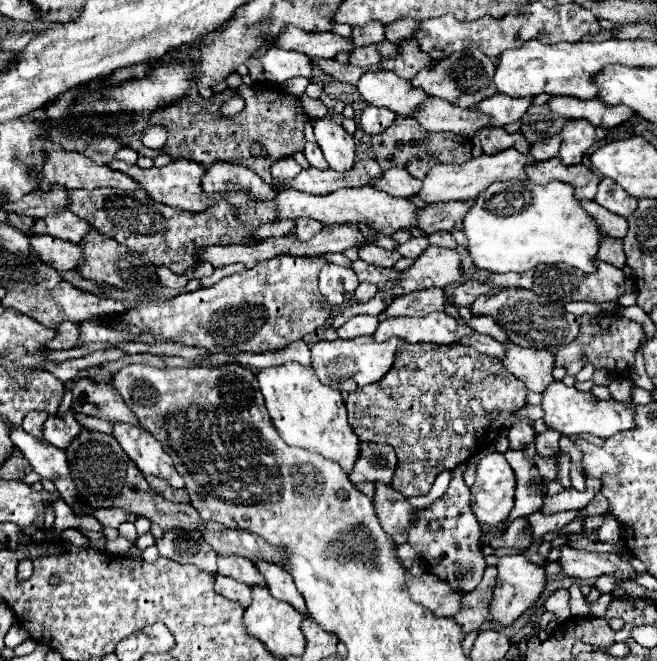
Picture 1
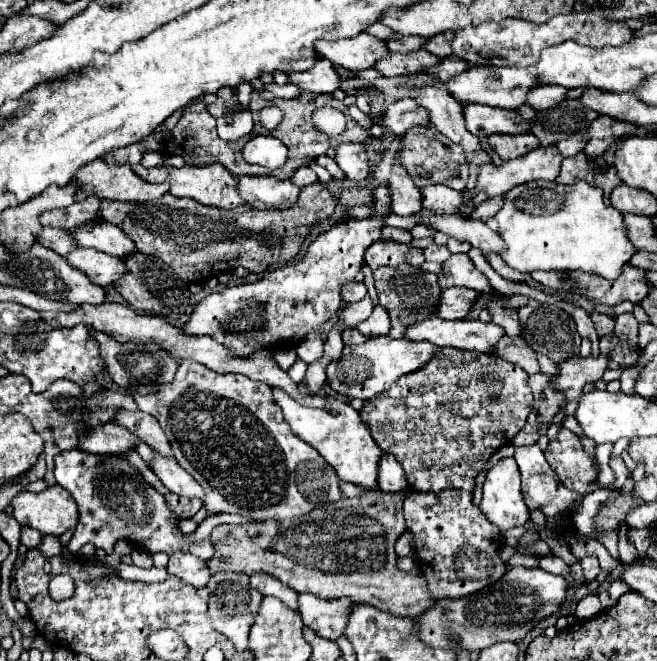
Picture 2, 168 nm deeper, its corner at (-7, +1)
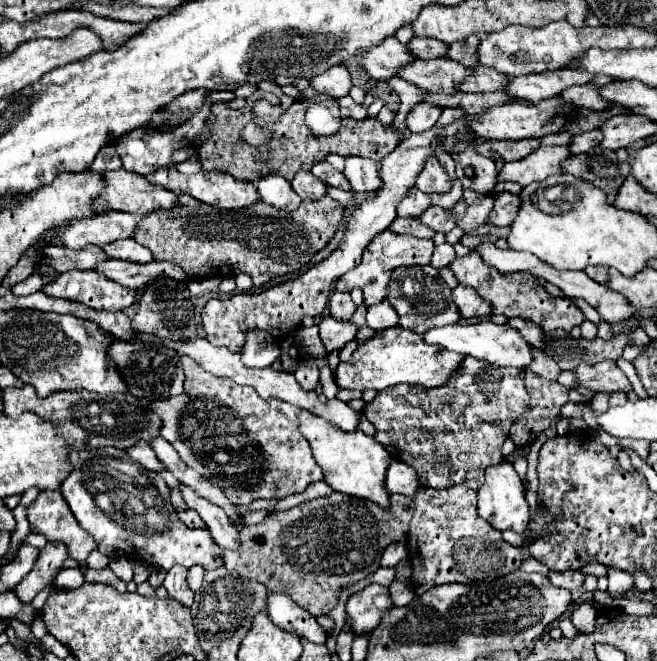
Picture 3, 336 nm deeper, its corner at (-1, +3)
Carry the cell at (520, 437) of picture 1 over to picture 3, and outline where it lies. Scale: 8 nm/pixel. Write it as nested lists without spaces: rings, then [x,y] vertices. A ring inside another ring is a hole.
[[[526,371],[526,389],[532,399],[530,409],[538,409],[540,415],[554,419],[560,413],[560,405],[568,401],[568,389],[558,381],[546,381],[532,371]]]

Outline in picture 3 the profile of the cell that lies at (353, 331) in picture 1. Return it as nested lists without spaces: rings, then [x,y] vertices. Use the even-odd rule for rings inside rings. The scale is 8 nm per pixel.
[[[380,301],[378,305],[370,305],[366,313],[366,325],[374,331],[382,331],[398,325],[398,313],[388,301]]]

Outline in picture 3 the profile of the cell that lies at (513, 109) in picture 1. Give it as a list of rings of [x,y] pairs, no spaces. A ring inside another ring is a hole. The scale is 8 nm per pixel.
[[[572,85],[568,89],[564,89],[560,95],[556,95],[558,99],[566,101],[566,103],[572,103],[576,107],[586,107],[586,109],[606,109],[610,103],[604,101],[600,95],[598,95],[598,87],[594,85]]]

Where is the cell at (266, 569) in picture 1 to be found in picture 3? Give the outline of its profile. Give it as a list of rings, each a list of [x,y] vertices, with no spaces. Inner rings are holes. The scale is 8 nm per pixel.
[[[370,583],[362,593],[352,595],[346,601],[346,615],[350,617],[348,627],[354,635],[368,635],[374,627],[378,627],[382,615],[392,607],[392,599],[388,587],[378,583]]]

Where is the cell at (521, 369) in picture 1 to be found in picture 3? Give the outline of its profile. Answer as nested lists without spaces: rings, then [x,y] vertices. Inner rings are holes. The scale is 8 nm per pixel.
[[[598,361],[590,365],[580,365],[576,371],[576,383],[592,391],[630,391],[630,381],[616,367],[614,361]]]

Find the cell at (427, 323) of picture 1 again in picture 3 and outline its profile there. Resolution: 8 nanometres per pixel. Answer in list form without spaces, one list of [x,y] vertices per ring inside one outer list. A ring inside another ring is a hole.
[[[492,321],[458,323],[458,325],[446,325],[446,327],[438,327],[438,329],[428,329],[422,337],[424,337],[426,343],[446,347],[448,351],[454,351],[454,353],[472,355],[476,359],[484,359],[484,361],[494,363],[494,365],[510,365],[510,367],[524,369],[532,361],[530,345],[522,339],[522,335],[516,329],[508,327],[508,325],[496,325]]]

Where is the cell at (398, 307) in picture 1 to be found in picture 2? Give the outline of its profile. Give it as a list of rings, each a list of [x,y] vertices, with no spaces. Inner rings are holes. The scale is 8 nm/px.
[[[450,287],[444,289],[442,303],[438,307],[438,317],[444,319],[466,319],[472,311],[472,305],[478,299],[478,291],[466,287]]]

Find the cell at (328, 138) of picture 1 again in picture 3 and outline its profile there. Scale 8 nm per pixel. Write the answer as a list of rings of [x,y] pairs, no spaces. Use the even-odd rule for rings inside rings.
[[[344,157],[344,175],[358,193],[374,193],[380,187],[378,163],[364,157]]]

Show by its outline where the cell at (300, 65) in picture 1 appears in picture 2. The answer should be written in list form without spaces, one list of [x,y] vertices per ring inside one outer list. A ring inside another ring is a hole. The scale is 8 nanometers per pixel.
[[[318,59],[312,69],[302,73],[290,73],[290,79],[294,85],[298,85],[306,93],[316,95],[330,95],[336,89],[340,89],[340,75],[336,73],[334,65],[328,59]]]

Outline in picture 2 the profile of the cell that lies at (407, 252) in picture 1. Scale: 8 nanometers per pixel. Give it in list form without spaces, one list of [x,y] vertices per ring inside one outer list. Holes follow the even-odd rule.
[[[432,243],[432,245],[428,245],[428,247],[424,249],[426,261],[438,261],[438,263],[444,263],[444,259],[448,259],[450,255],[452,255],[452,253],[448,251],[446,245],[436,245],[436,243]]]

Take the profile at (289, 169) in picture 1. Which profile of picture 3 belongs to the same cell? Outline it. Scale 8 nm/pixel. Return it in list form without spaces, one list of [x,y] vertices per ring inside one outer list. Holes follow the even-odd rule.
[[[310,171],[296,173],[296,177],[292,179],[292,187],[300,197],[314,199],[314,197],[326,195],[326,185],[316,175],[312,175]]]

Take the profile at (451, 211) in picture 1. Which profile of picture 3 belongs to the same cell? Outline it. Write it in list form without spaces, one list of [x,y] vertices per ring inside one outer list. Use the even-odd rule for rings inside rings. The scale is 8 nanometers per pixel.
[[[508,191],[496,193],[494,195],[494,209],[490,211],[490,217],[488,217],[486,223],[492,223],[496,227],[510,225],[514,221],[516,213],[518,213],[518,205],[520,205],[518,195],[508,193]]]

